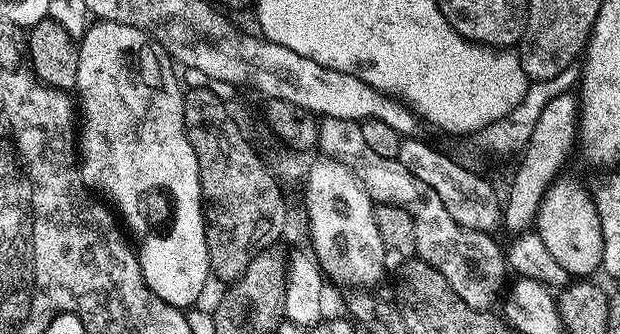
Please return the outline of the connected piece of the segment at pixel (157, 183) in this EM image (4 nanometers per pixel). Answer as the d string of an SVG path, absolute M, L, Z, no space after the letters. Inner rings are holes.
M97 20L89 24L78 41L78 79L74 93L78 98L78 168L81 179L93 194L111 202L115 212L119 216L121 213L125 223L132 228L137 241L134 245L136 260L140 263L142 279L148 290L162 299L162 303L187 311L203 295L204 284L210 281L210 270L202 193L200 197L202 174L184 130L185 90L180 89L175 71L172 58L151 33L143 33L138 31L138 27L126 27L122 23Z

